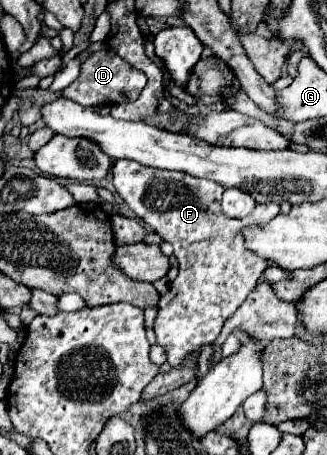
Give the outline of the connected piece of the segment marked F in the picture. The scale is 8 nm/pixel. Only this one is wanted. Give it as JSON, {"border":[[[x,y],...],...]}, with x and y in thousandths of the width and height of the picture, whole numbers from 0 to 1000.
{"border":[[[355,352],[343,382],[349,382],[355,422],[373,431],[373,440],[410,462],[410,470],[428,484],[440,484],[440,492],[453,492],[477,514],[489,514],[508,532],[532,541],[532,563],[550,576],[544,611],[520,624],[514,646],[489,655],[489,681],[471,708],[477,747],[502,765],[514,782],[514,800],[550,804],[550,796],[575,774],[599,769],[618,756],[648,756],[661,747],[685,708],[728,681],[734,664],[746,664],[752,651],[777,637],[795,602],[820,589],[826,580],[820,571],[795,567],[789,558],[771,558],[771,549],[746,541],[740,505],[752,497],[801,497],[807,488],[826,488],[838,475],[856,470],[856,453],[844,444],[783,448],[783,462],[765,475],[722,484],[679,470],[673,435],[685,413],[673,413],[648,396],[593,391],[581,382],[532,378],[532,374],[477,374],[404,352]]]}

